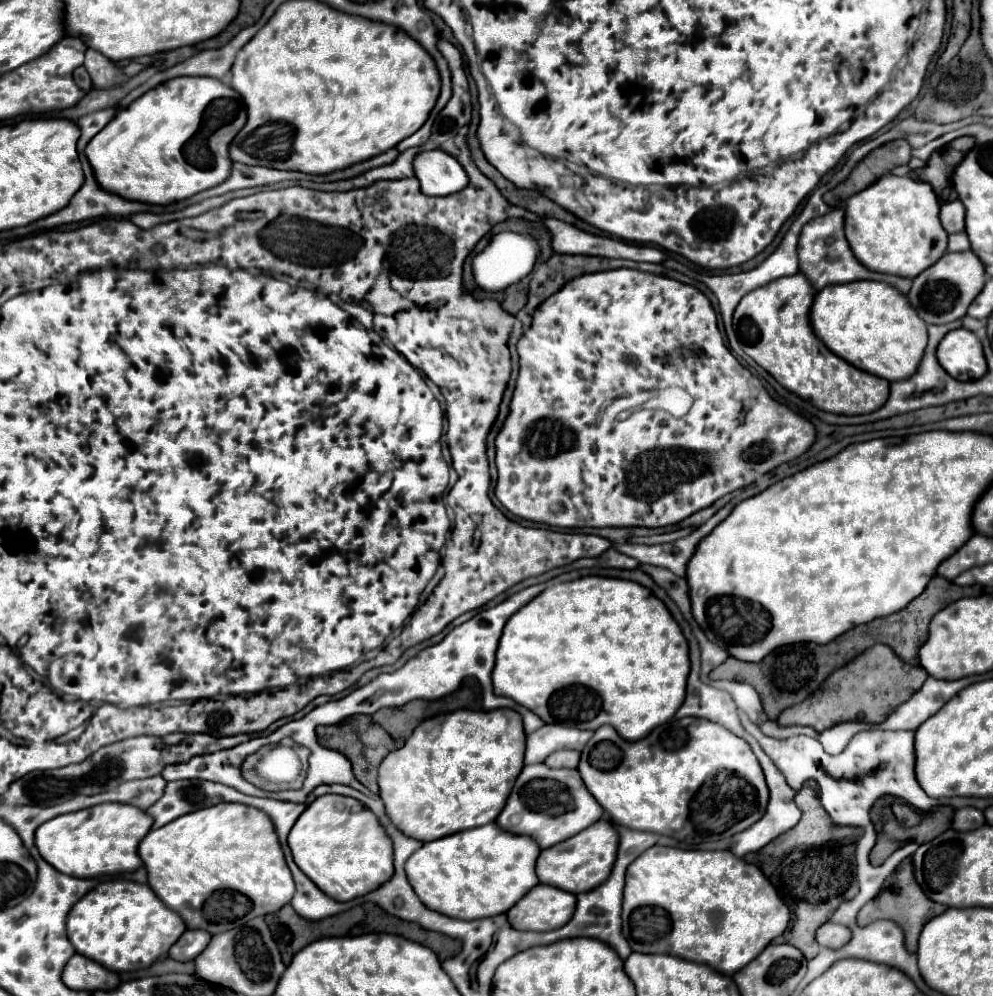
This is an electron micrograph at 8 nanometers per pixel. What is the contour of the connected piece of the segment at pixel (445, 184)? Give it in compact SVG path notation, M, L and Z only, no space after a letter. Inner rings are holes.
M422 151L416 155L414 173L422 193L432 197L452 195L468 185L468 175L462 165L444 151Z

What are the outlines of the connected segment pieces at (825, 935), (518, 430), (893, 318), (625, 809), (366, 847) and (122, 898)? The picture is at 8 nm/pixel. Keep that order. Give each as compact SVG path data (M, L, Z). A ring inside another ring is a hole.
M824 923L816 931L816 941L820 947L828 949L840 949L850 941L850 929L844 925L834 925L834 923Z
M614 269L574 277L538 305L532 315L532 325L518 341L518 355L522 359L522 371L516 379L508 417L496 435L498 483L494 487L494 495L512 515L534 523L546 523L562 529L674 525L692 513L710 507L720 497L754 483L778 465L804 455L816 441L816 427L790 407L774 401L762 383L726 349L708 297L696 287L668 277L636 269Z
M852 281L852 283L830 285L828 289L822 289L814 299L810 319L812 319L814 333L822 339L822 343L832 353L852 363L854 367L878 375L886 381L900 381L912 377L924 357L924 349L928 343L926 323L912 309L906 295L902 295L896 287L884 281Z
M674 719L656 727L648 737L634 743L624 741L610 725L604 725L594 731L592 739L580 753L578 771L586 789L614 823L636 831L668 835L678 841L692 837L694 843L702 843L710 835L716 839L732 837L734 833L754 825L764 815L768 805L764 773L750 745L722 725L706 719Z
M322 795L312 801L288 833L294 863L334 901L350 901L380 887L392 877L392 843L376 815L344 795Z
M110 879L98 883L98 887L86 893L70 909L66 929L76 953L120 973L148 969L158 957L168 953L168 949L186 931L186 925L178 913L172 913L172 909L152 893L148 885Z

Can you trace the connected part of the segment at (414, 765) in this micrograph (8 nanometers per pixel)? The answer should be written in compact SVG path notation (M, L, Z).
M460 709L454 713L436 715L416 727L412 739L398 751L392 751L380 765L378 785L380 799L384 801L386 813L402 833L422 843L436 841L440 837L494 823L512 791L512 785L524 767L524 727L522 717L512 709L494 711L468 711Z

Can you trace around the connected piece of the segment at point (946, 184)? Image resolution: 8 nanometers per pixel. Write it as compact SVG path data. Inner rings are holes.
M960 137L948 143L946 147L932 153L926 167L918 171L918 177L934 187L934 193L938 195L940 203L948 203L958 199L958 193L952 185L952 173L964 159L964 153L968 153L976 145L974 137Z

